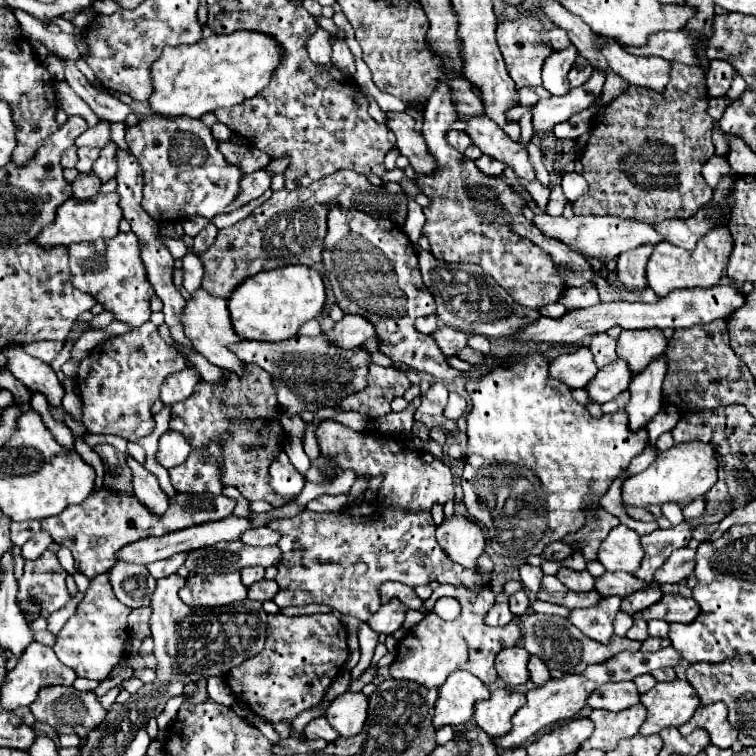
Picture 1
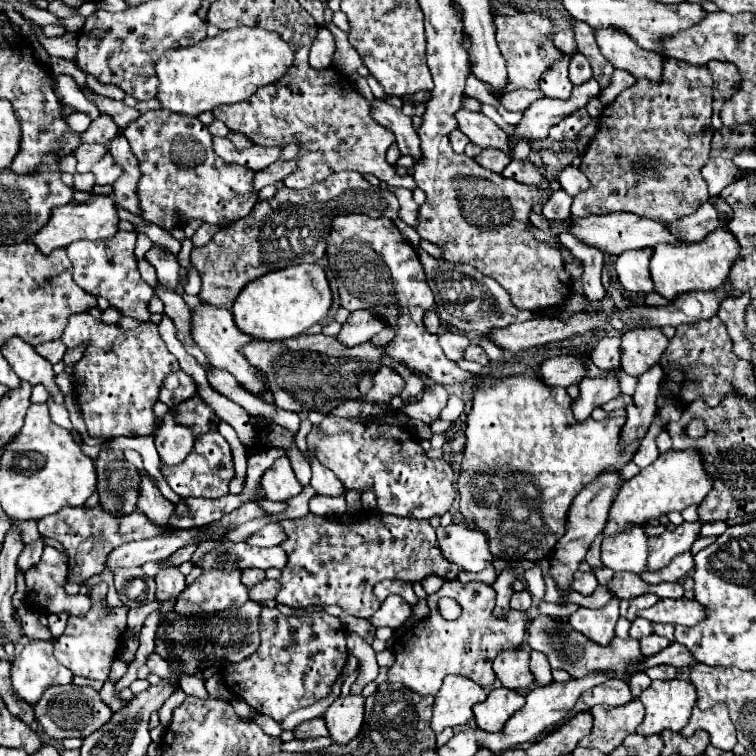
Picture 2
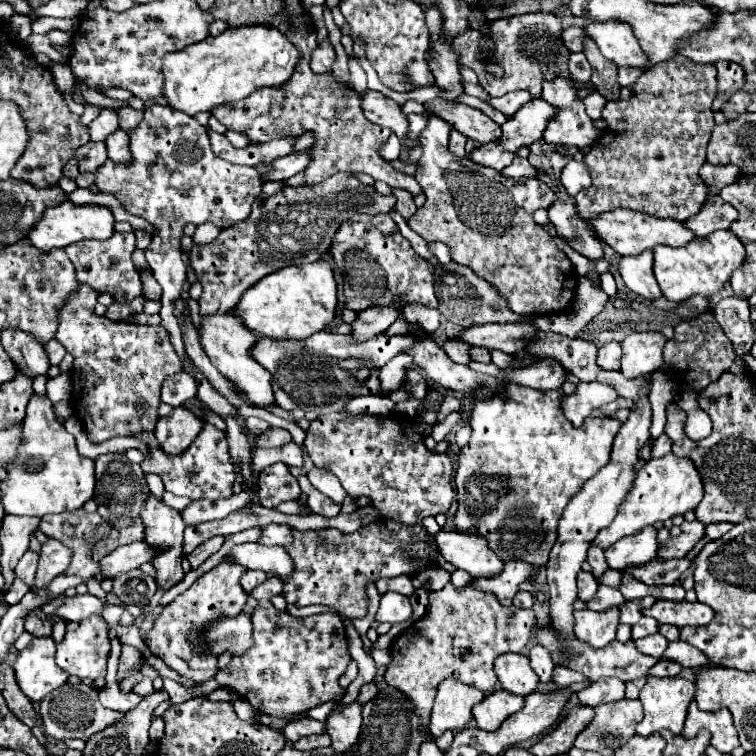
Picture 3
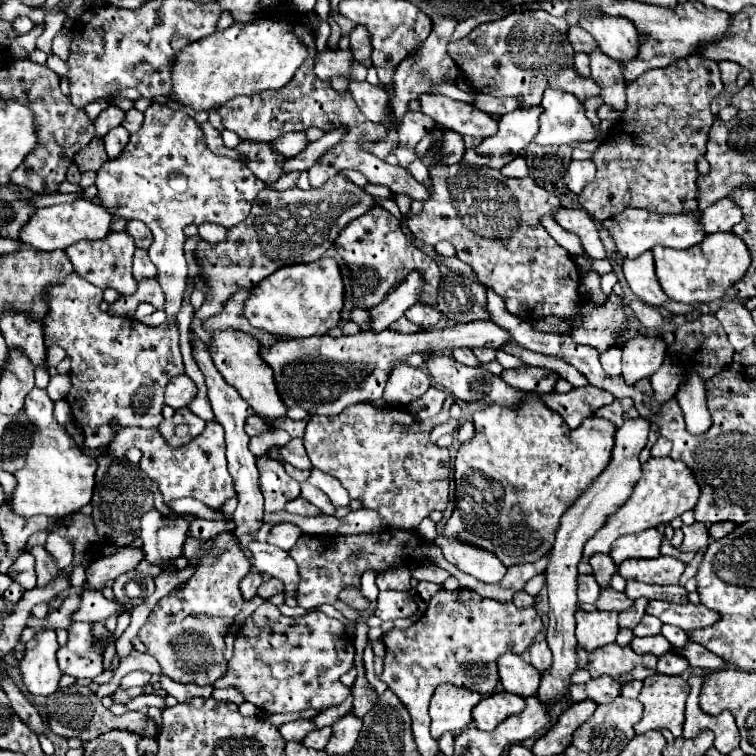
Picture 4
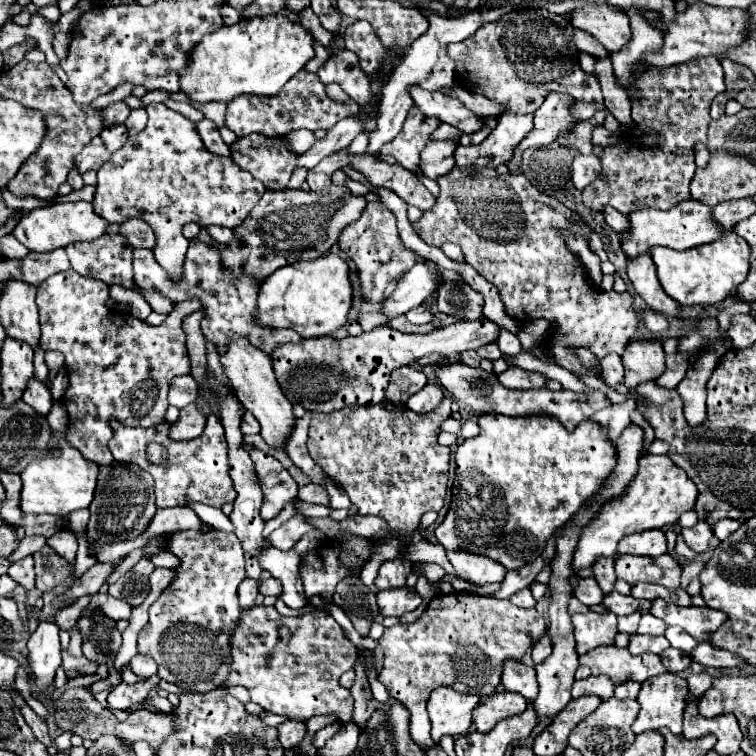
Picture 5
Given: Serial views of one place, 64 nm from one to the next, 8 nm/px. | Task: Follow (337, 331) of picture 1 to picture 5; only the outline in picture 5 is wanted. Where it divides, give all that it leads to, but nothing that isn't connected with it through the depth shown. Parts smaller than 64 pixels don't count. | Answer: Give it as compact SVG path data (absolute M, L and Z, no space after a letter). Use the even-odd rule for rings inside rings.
M416 264L412 270L408 270L400 280L396 290L384 300L384 316L388 320L406 314L408 310L424 304L426 298L440 286L442 274L432 274L432 270L426 264Z

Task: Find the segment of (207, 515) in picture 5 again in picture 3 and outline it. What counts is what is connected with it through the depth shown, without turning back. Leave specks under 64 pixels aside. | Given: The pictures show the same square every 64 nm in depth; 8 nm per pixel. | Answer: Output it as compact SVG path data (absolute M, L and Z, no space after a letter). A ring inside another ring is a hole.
M164 490L164 494L162 494L162 500L164 500L168 506L176 508L178 512L180 512L180 508L184 508L184 506L190 504L190 498L186 498L186 496L174 496L174 494L166 492L166 490Z

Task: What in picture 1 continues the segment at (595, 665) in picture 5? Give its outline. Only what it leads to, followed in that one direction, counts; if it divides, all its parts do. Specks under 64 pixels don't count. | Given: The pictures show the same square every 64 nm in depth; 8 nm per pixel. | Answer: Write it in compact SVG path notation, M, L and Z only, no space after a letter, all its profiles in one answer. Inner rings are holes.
M528 614L522 618L522 640L528 654L538 656L548 668L556 668L564 674L582 674L590 664L600 664L608 658L612 658L616 652L636 652L640 650L641 642L632 642L622 636L612 636L608 644L596 644L596 640L590 640L584 636L568 618L562 616L546 616L546 614Z

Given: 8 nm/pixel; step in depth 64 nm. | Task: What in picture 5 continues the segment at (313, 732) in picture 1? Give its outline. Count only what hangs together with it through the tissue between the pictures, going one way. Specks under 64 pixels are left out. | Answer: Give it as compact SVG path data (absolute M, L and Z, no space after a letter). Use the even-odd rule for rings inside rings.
M288 720L278 726L278 734L280 734L282 746L288 750L302 742L302 738L306 736L306 724L298 722L298 720Z

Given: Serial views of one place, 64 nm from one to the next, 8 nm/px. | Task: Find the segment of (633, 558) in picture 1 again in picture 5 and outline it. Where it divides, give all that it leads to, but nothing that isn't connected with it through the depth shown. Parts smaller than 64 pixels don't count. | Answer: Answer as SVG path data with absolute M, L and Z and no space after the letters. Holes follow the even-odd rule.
M648 530L632 536L624 536L624 540L618 542L616 548L616 558L624 554L632 556L660 556L666 554L666 536L662 530Z

